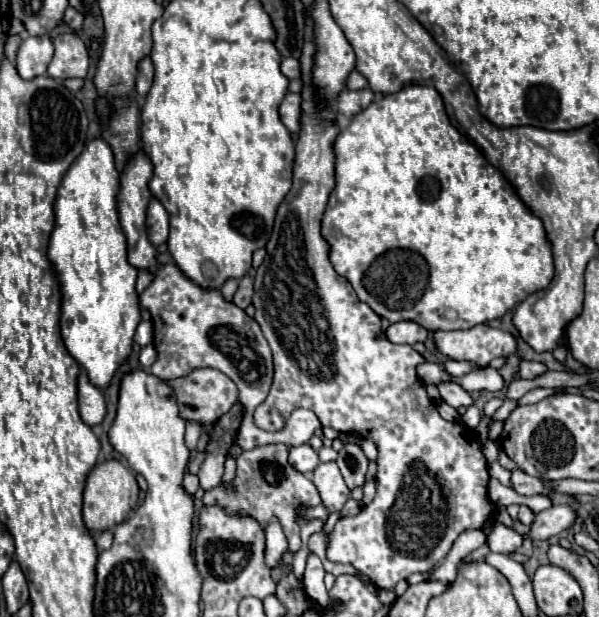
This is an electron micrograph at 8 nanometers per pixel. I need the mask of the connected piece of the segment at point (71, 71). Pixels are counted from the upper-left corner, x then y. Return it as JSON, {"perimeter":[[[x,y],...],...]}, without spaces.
{"perimeter":[[[60,33],[54,39],[54,57],[48,65],[48,75],[54,79],[86,77],[88,49],[76,33]]]}

